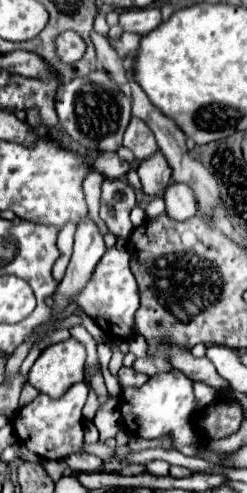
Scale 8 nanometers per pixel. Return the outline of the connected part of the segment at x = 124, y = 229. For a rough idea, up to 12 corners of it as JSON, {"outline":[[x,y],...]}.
{"outline":[[105,180],[101,220],[129,238],[135,190],[127,180]]}

